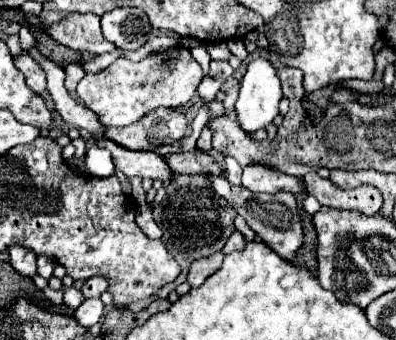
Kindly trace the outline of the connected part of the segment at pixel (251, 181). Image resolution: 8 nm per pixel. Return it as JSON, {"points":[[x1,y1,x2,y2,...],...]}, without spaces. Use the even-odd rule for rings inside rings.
{"points":[[252,163,250,167,244,167,242,187,246,187,252,193,290,191,290,193,298,195,298,193,306,191,306,185,302,183,300,177,286,177,286,175,270,171,270,167,262,167,258,163]]}

